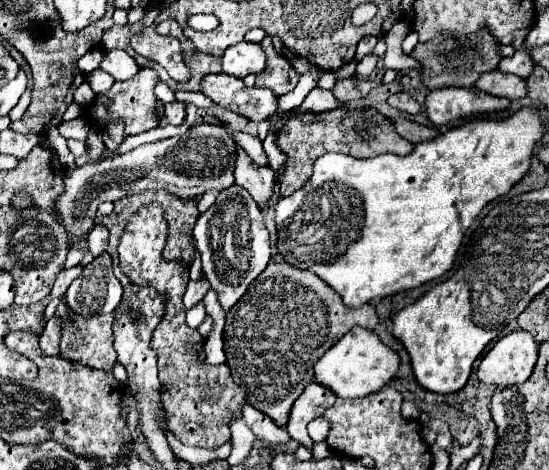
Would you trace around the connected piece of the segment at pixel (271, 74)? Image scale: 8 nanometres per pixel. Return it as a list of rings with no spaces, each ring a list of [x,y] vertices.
[[[268,36],[262,40],[262,48],[268,56],[268,66],[256,76],[255,86],[271,89],[277,96],[293,90],[294,86],[289,80],[298,80],[298,74],[294,72],[294,68],[286,62],[286,58],[280,58],[276,54],[274,44]]]

